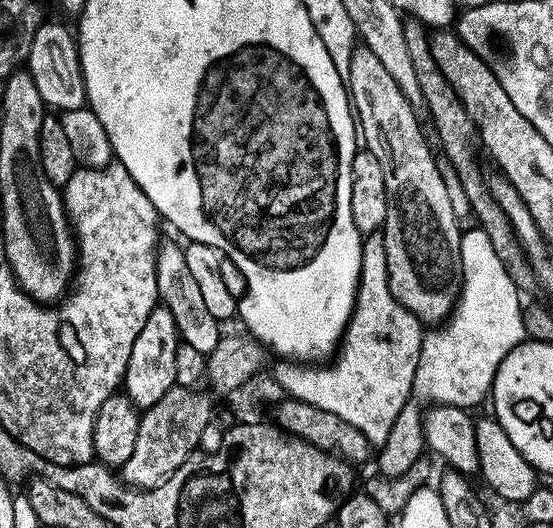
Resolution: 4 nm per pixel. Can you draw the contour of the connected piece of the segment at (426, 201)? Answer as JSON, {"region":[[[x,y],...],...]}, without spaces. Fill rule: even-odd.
{"region":[[[366,45],[356,46],[349,61],[349,73],[345,77],[349,98],[354,114],[357,116],[357,127],[366,150],[381,161],[385,169],[385,193],[387,194],[387,216],[383,222],[382,236],[385,241],[385,261],[389,273],[389,289],[393,297],[409,313],[418,317],[424,325],[439,325],[455,309],[459,302],[459,293],[463,285],[463,266],[461,265],[461,220],[453,213],[453,201],[449,201],[449,189],[445,189],[444,172],[439,171],[427,139],[419,128],[416,108],[401,93],[393,73],[381,65],[381,57],[372,53]]]}

